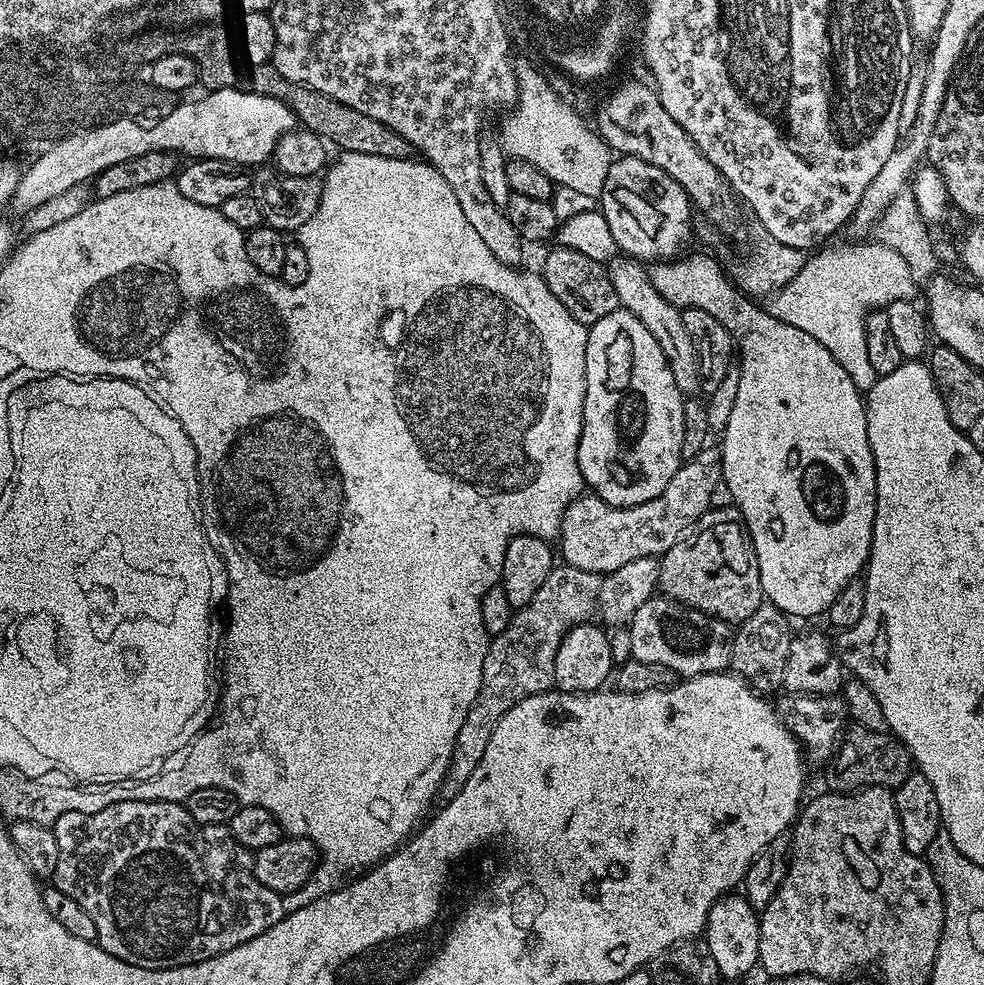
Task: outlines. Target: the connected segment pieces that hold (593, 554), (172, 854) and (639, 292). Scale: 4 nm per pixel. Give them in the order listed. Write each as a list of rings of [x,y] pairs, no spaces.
[[[706,446],[696,459],[681,463],[674,478],[670,478],[666,490],[662,490],[662,494],[658,494],[658,498],[654,498],[650,502],[642,502],[638,506],[630,506],[629,508],[616,508],[613,504],[608,504],[601,496],[581,494],[568,503],[568,508],[560,523],[559,555],[560,552],[564,555],[563,563],[567,567],[601,574],[616,571],[620,566],[634,562],[635,559],[647,556],[659,558],[666,550],[670,550],[670,546],[686,539],[688,533],[696,527],[696,523],[708,513],[708,509],[711,508],[710,496],[721,480],[720,453],[715,447]]]
[[[123,800],[114,802],[97,812],[71,812],[62,814],[55,824],[51,825],[54,838],[58,842],[58,866],[51,879],[62,894],[70,894],[86,914],[94,922],[96,931],[95,943],[99,944],[114,958],[122,962],[130,962],[134,966],[143,968],[177,968],[187,964],[197,964],[206,958],[214,958],[218,954],[226,954],[226,950],[234,950],[234,946],[250,942],[250,938],[258,938],[270,926],[274,926],[286,914],[284,908],[285,897],[279,892],[270,890],[258,882],[252,872],[253,853],[231,834],[228,826],[223,824],[202,825],[196,822],[188,813],[183,803],[162,802],[161,800]]]
[[[616,258],[607,265],[606,271],[610,282],[616,291],[616,303],[619,307],[624,308],[630,314],[634,314],[638,318],[638,322],[642,322],[642,326],[646,326],[646,330],[650,330],[650,334],[654,336],[654,342],[658,342],[658,346],[662,346],[662,354],[666,354],[666,362],[670,366],[670,374],[672,381],[678,386],[678,390],[685,394],[696,394],[702,381],[700,378],[700,359],[696,356],[694,350],[694,342],[690,342],[690,334],[686,331],[686,326],[682,323],[682,311],[675,308],[670,302],[666,302],[666,298],[662,298],[662,294],[658,294],[658,290],[654,290],[654,286],[648,280],[648,273],[645,267],[632,258]]]

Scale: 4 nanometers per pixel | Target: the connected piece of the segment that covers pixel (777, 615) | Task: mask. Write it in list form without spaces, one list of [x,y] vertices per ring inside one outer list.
[[[763,603],[750,618],[746,618],[735,629],[732,637],[731,671],[741,676],[753,690],[761,694],[775,693],[783,685],[782,670],[786,670],[786,654],[794,635],[789,617],[779,612],[770,603]]]

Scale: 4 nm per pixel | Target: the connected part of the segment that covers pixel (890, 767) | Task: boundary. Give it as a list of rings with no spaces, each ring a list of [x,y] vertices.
[[[859,726],[845,731],[839,748],[836,749],[834,765],[836,773],[832,776],[831,791],[855,792],[858,788],[868,788],[872,784],[881,784],[883,788],[897,789],[913,771],[912,753],[888,732],[875,732]]]

